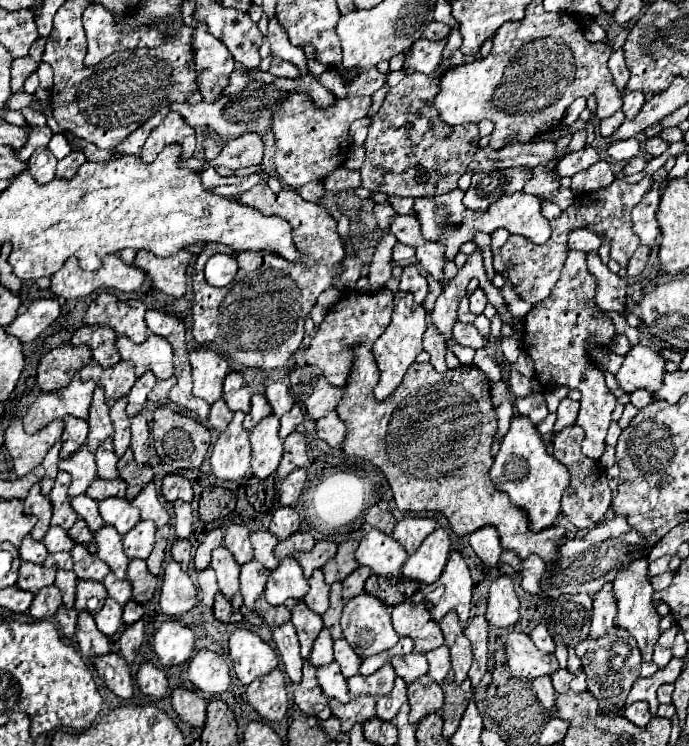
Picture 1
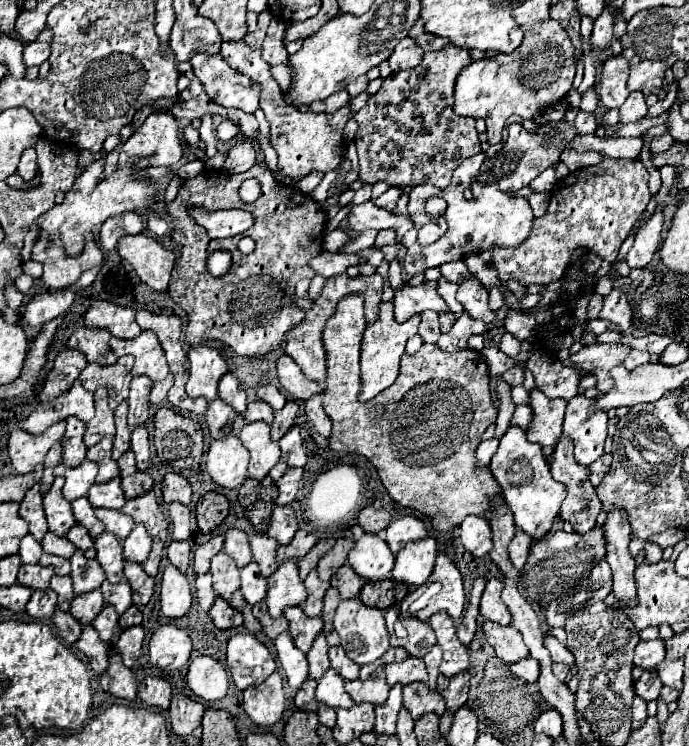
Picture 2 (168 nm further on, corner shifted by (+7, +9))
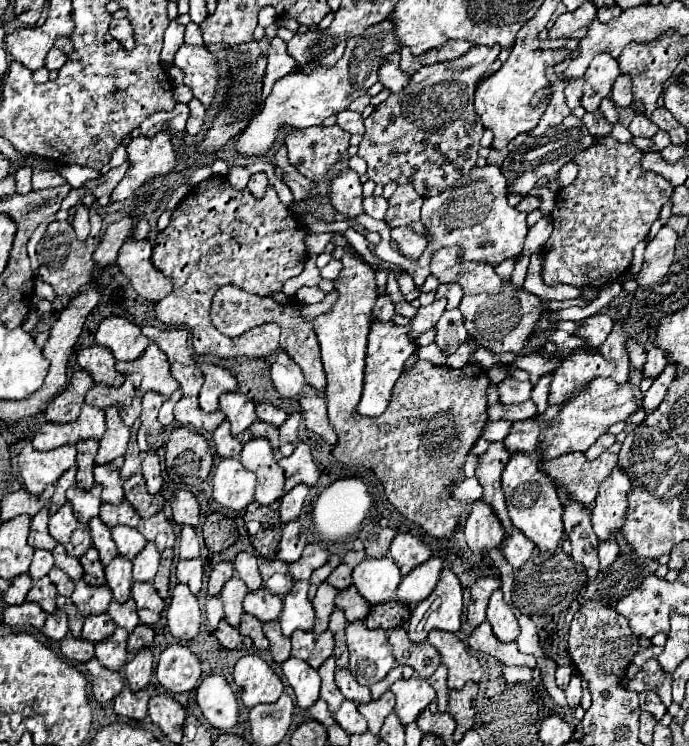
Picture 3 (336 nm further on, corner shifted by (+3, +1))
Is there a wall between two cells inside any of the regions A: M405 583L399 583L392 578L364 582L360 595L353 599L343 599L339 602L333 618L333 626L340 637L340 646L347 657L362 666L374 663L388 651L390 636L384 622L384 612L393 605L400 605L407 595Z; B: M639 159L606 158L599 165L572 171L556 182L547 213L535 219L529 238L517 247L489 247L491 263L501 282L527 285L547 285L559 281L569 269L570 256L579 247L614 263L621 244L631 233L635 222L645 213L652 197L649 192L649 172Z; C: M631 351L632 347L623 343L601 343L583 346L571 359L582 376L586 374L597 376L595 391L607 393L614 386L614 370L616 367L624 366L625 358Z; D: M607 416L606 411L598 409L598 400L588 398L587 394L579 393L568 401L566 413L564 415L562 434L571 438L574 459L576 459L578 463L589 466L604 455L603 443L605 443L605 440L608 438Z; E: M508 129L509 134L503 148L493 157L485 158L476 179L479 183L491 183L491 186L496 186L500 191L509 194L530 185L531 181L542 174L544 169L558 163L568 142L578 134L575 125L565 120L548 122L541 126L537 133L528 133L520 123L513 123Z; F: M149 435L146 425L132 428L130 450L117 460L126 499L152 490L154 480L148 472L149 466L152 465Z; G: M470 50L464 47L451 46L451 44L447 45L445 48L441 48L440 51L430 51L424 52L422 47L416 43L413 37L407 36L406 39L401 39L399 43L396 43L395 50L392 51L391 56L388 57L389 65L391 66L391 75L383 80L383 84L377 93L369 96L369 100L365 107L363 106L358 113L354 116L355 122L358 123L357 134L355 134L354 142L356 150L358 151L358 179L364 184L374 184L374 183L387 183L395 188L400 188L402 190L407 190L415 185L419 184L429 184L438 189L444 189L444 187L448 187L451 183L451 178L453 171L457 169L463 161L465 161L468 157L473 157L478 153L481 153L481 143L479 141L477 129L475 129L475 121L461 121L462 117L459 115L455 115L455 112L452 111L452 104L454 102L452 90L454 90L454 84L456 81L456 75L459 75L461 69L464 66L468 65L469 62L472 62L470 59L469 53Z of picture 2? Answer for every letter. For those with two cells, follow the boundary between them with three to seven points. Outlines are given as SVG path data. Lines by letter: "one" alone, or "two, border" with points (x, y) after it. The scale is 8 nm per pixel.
A: two, border (358, 596), (364, 604), (376, 606), (384, 611)
B: one
C: one
D: one
E: one
F: two, border (130, 449), (134, 456), (135, 465), (140, 470), (147, 470)
G: two, border (424, 52), (416, 66), (392, 73)

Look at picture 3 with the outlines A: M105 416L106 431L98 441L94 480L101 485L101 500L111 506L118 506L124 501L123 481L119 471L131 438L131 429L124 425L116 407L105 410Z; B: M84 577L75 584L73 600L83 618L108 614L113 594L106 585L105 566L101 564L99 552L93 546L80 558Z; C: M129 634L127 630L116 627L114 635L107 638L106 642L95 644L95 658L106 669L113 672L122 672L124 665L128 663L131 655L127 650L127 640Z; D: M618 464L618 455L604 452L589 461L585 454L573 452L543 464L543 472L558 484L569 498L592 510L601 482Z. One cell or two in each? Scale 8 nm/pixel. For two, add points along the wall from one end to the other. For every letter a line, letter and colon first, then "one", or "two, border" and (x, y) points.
A: two, border (123, 457), (118, 456), (105, 464), (96, 465)
B: two, border (82, 577), (91, 586), (105, 584)
C: one
D: one

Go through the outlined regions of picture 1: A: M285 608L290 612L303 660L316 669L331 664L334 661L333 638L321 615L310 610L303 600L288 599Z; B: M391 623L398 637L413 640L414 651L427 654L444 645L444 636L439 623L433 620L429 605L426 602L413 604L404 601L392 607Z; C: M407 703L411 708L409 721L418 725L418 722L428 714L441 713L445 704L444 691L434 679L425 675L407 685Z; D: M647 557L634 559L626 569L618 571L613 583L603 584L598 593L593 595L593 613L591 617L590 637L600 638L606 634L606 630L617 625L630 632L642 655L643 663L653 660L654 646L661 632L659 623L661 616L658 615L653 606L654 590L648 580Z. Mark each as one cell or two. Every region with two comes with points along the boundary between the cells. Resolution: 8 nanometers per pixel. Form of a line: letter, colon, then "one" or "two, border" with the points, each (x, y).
A: two, border (324, 628), (315, 638), (307, 660)
B: one
C: one
D: two, border (613, 583), (612, 591), (616, 600), (615, 624)

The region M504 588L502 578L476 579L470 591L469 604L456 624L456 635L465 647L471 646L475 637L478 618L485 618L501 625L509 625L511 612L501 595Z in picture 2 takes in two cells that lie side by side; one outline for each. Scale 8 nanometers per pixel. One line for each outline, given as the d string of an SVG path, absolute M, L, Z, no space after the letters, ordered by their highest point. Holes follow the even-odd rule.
M485 578L476 579L470 591L469 604L464 609L460 620L456 624L456 635L465 647L471 646L475 637L478 618L480 618L480 601L483 591L486 587L487 580Z
M502 578L488 579L480 601L480 616L501 625L509 625L511 612L505 605L501 595L504 588Z

